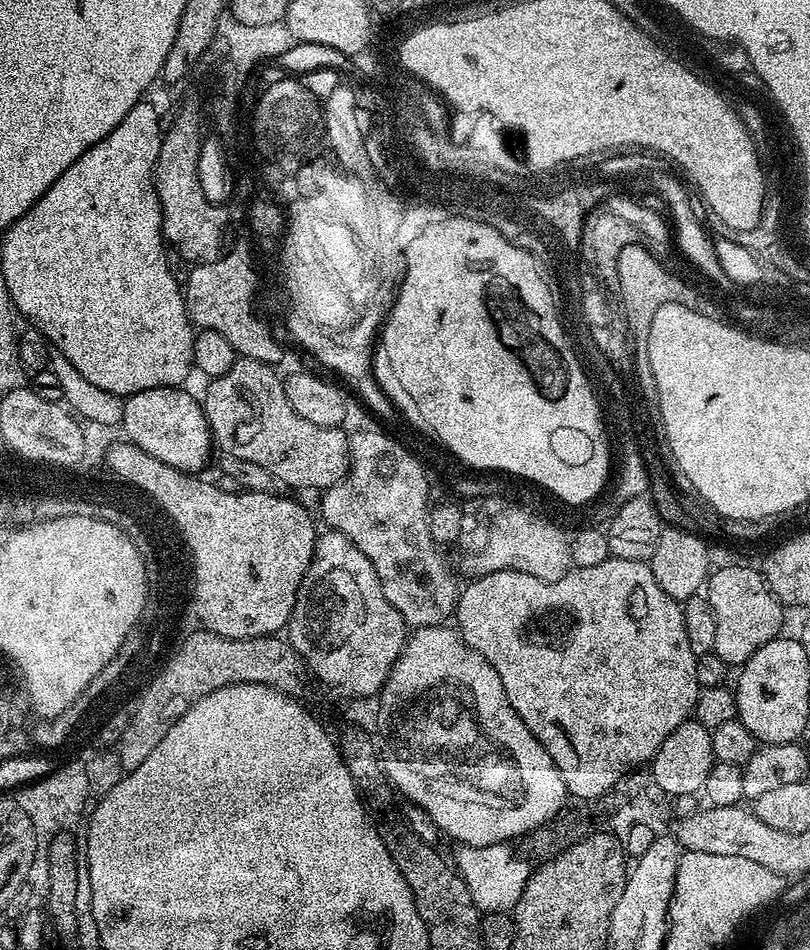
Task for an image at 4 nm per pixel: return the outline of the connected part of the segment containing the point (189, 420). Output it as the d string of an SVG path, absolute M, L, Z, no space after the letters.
M180 386L155 388L127 397L124 400L122 429L131 443L158 458L158 462L166 462L169 470L180 474L196 474L207 462L208 455L214 452L214 441L203 403L184 390Z

